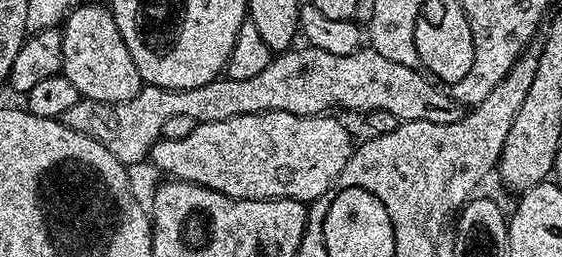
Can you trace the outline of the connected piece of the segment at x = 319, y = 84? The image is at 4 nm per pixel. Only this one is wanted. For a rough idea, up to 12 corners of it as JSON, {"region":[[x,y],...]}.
{"region":[[294,46],[251,78],[145,84],[59,119],[126,166],[174,114],[197,125],[346,108],[398,122],[463,105],[371,46]]}

